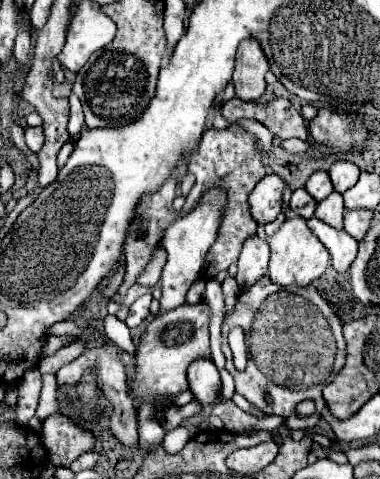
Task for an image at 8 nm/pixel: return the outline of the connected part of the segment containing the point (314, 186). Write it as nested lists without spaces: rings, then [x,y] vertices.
[[[314,171],[308,181],[306,181],[306,191],[316,199],[316,201],[322,201],[324,197],[328,197],[334,187],[330,183],[330,177],[326,171]]]

